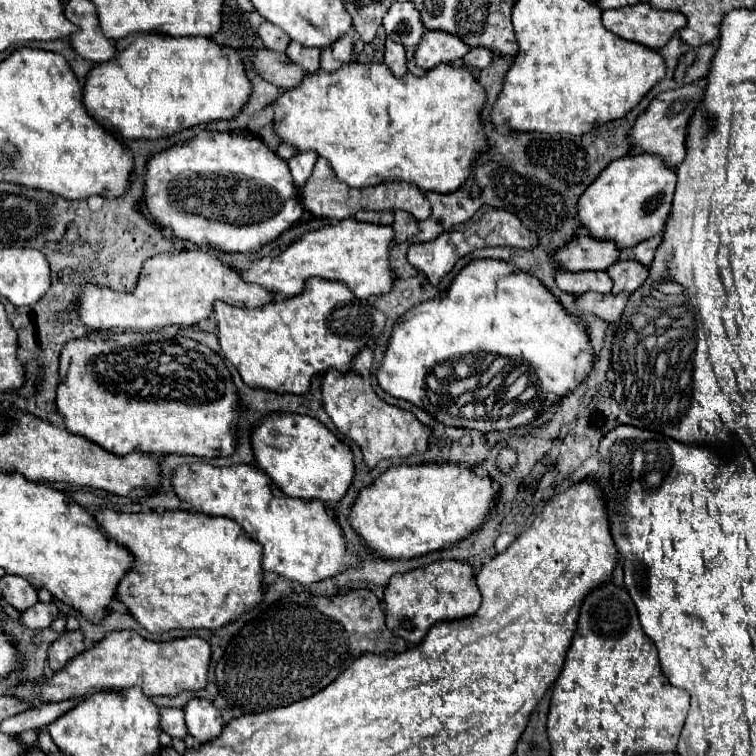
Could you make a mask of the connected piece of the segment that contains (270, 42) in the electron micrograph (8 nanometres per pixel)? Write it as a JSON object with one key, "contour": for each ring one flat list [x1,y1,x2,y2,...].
{"contour":[[266,21,258,27,258,37,266,45,266,49,272,49,272,51,284,51,290,43,290,37,282,29,278,29,276,25,266,23]]}

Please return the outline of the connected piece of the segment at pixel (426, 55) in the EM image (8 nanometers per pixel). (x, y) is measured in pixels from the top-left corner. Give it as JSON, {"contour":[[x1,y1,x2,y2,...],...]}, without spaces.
{"contour":[[426,31,422,41,416,47,414,63,424,69,432,69,440,63,450,63,454,59,462,59,470,47,462,43,458,37,448,35,444,31]]}

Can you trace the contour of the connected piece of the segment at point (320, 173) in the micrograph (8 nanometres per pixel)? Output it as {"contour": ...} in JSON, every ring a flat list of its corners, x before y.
{"contour":[[322,157,316,161,314,171,302,189,302,205,306,211,314,213,316,217,328,217,328,219,348,219,348,217,354,217,356,211,360,209,374,209,374,211,402,209,418,221,424,221,430,217,430,201,416,185,404,183,404,181,392,181,392,183,382,183,368,189,352,189,346,183,342,185,342,181,334,179,330,165]]}

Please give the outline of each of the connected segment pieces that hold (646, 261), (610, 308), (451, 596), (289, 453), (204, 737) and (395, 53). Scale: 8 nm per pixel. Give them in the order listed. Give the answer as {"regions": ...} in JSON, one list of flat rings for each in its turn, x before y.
{"regions":[[[660,235,638,243,638,247,632,249,634,259,636,259,638,263,642,263,642,265,650,265,652,259,654,259,654,251,656,251,656,247,658,247,658,241,660,241]],[[584,293,576,297,576,307,580,313,592,313,606,323,614,323,620,319,622,309,626,307,628,295,596,295,596,293]],[[434,561,422,569,398,573,390,577,384,589,386,601,386,627,410,641,420,643,428,629,438,621,452,621,474,613,480,607,480,593,474,587,474,571,464,561]],[[270,413,250,431,256,465,288,497,340,501,354,475,352,451,318,419,298,413]],[[192,697,184,707,184,715,186,715,188,733,200,743,218,737,224,727,220,711,212,705,212,701,206,701,202,697]],[[386,39,384,63,388,65,394,77,402,77,406,73,406,53,404,53,402,43,394,43,392,39]]]}

